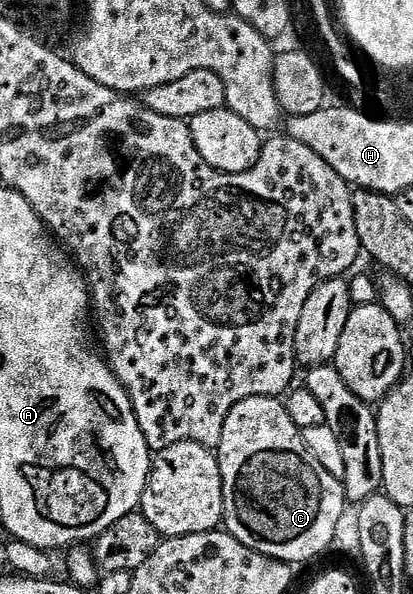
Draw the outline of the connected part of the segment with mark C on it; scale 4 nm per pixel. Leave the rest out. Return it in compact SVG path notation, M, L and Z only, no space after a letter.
M246 398L238 402L223 421L221 440L217 447L217 457L221 468L221 480L223 481L222 525L228 534L232 534L234 538L241 540L241 544L245 544L265 556L292 564L307 562L310 558L315 558L318 554L323 554L330 548L331 541L334 540L335 533L339 530L339 521L343 518L343 506L345 507L343 483L340 479L329 476L329 472L325 472L325 468L321 468L321 464L317 464L317 460L313 460L309 448L305 448L301 431L293 424L293 420L289 420L286 405L279 398Z

